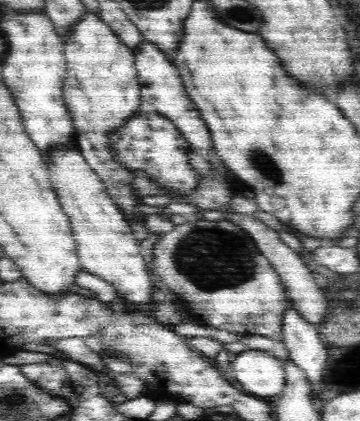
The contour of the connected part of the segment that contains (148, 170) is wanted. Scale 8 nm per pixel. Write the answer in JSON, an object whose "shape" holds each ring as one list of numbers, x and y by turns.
{"shape":[[138,112,131,121,114,134,112,147,118,154,120,163,132,167,136,177,157,178,159,184,165,184,167,188,183,194,185,201,187,201,186,196,191,194,202,178,188,162,188,156,192,150,190,144,184,140,183,134,178,131,176,125,163,114]]}

